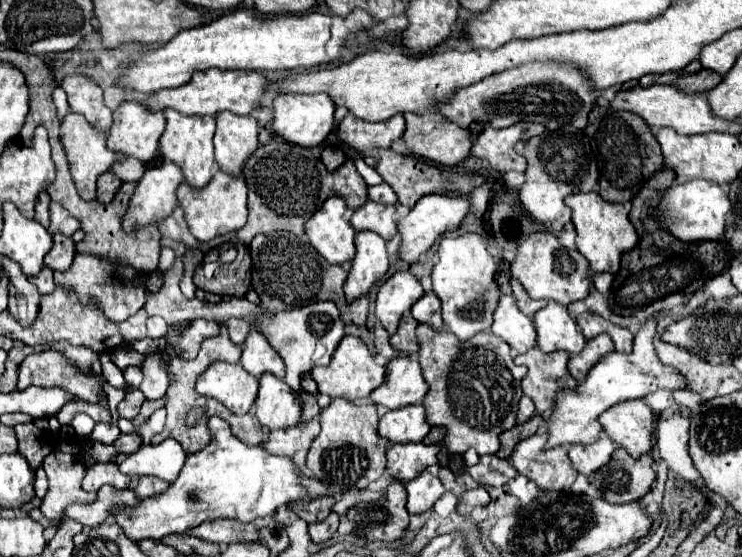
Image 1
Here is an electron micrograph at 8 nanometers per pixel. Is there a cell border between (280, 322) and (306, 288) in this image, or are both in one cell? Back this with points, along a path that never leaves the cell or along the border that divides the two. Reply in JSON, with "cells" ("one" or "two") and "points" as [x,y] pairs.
{"cells":"two","points":[[263,312],[293,311],[313,302],[333,301],[340,308],[341,318],[345,324]]}

